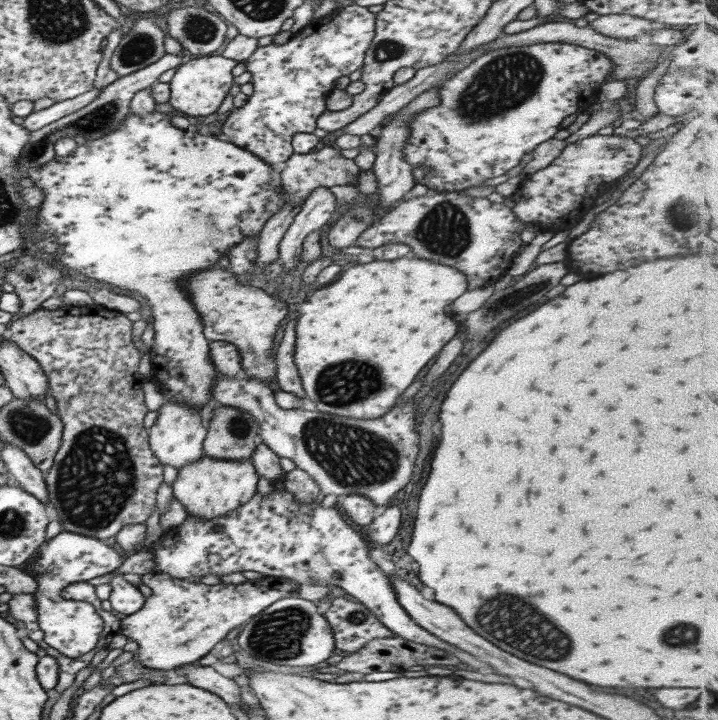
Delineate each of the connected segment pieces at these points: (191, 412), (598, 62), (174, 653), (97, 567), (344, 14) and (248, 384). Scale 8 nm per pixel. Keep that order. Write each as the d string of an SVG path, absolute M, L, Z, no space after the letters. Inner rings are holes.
M167 400L158 410L158 418L149 430L150 450L163 465L174 466L180 470L192 462L198 462L204 455L203 442L206 438L207 427L203 426L201 410L196 410L188 404L180 404Z
M554 42L492 50L478 56L454 78L439 86L438 105L412 117L410 137L403 147L404 160L412 166L416 182L425 184L431 192L463 191L480 186L484 180L506 174L520 164L524 155L559 136L560 124L566 116L587 111L598 102L597 91L612 72L613 62L606 55L574 44ZM422 164L430 168L423 169Z
M162 572L141 576L142 583L152 589L144 606L121 620L121 632L139 644L135 658L150 670L174 670L184 664L197 663L232 630L250 617L262 612L281 598L295 595L299 584L282 577L241 584L206 585L189 579L178 579Z
M61 531L54 538L44 541L28 563L30 561L34 561L34 564L25 567L25 571L38 582L38 588L33 592L33 596L38 602L37 622L46 644L68 658L78 658L90 652L100 640L100 633L104 631L104 620L96 609L87 605L84 600L62 597L62 589L69 584L92 580L96 576L113 572L123 564L122 557L112 546L98 538Z
M348 5L324 18L312 20L286 44L260 46L245 62L247 72L252 75L253 94L248 96L243 106L231 111L217 131L228 136L227 142L248 150L248 153L270 164L274 174L279 175L288 158L295 154L292 145L294 135L300 132L313 133L317 128L316 120L327 109L328 95L336 88L337 80L362 68L365 53L375 38L375 19L376 14L369 12L368 7Z
M246 372L235 376L216 374L216 382L212 386L212 398L223 406L234 406L252 418L256 418L260 426L262 442L280 458L290 458L296 468L308 472L318 489L324 496L334 495L338 498L348 495L363 496L371 501L379 510L386 508L394 495L398 495L412 478L414 462L418 456L418 426L422 415L422 405L416 404L413 398L398 402L386 414L375 419L356 419L323 413L318 410L282 409L274 401L274 393L256 378L246 378Z

